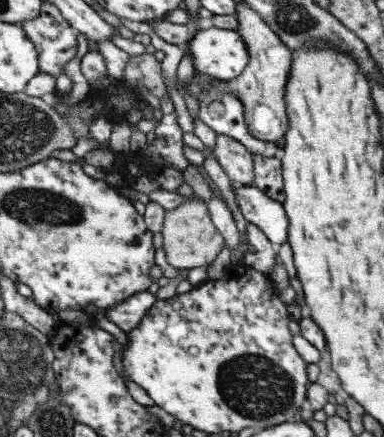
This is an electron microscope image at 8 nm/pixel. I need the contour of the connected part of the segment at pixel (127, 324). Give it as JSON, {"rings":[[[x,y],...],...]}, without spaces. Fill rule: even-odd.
{"rings":[[[141,291],[133,294],[122,303],[111,305],[111,308],[105,308],[103,314],[105,319],[127,333],[137,327],[137,323],[141,322],[141,318],[147,314],[147,310],[151,308],[155,299],[155,295]]]}

